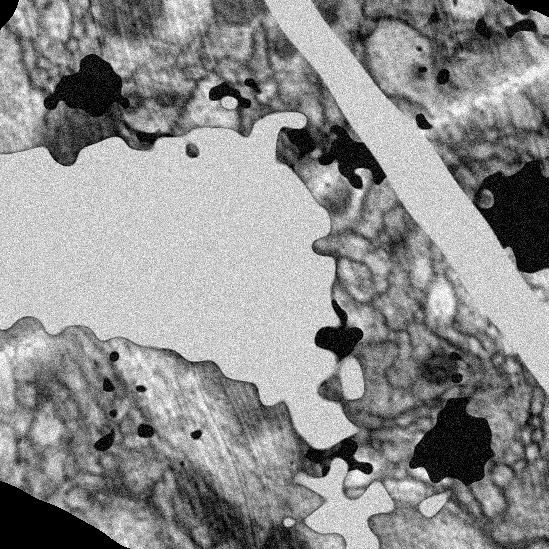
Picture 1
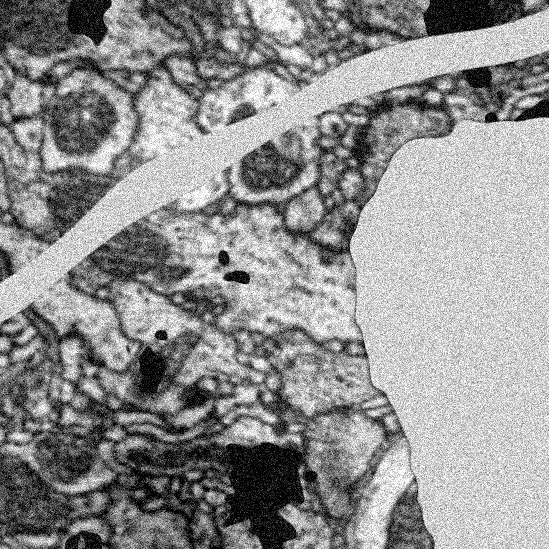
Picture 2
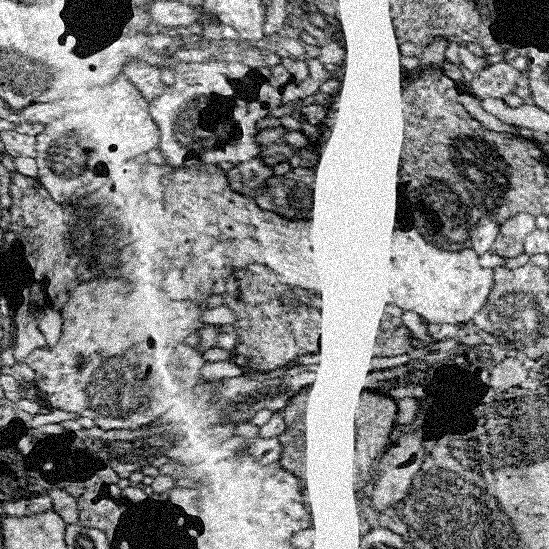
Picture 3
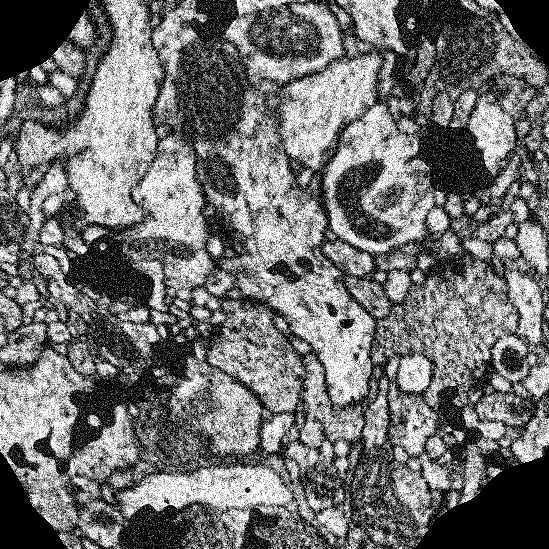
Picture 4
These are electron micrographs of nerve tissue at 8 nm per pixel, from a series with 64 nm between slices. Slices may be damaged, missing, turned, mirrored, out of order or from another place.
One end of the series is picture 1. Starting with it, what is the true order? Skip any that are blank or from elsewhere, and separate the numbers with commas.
1, 4, 2, 3

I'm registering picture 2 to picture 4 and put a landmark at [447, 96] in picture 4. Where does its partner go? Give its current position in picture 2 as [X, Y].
[230, 33]

